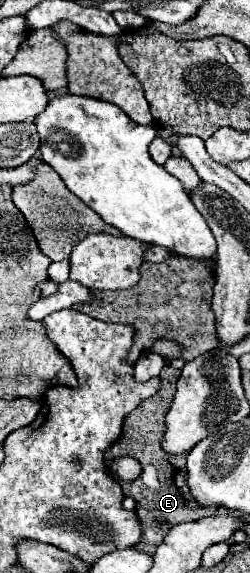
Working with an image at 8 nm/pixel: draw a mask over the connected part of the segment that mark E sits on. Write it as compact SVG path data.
M166 366L160 372L160 388L158 392L144 400L134 412L130 412L124 420L120 438L104 452L106 460L114 460L116 456L132 456L140 460L142 474L134 482L120 482L124 496L130 496L136 500L136 516L142 522L142 536L140 542L134 546L140 552L154 554L156 548L162 544L162 538L170 532L174 524L182 522L194 522L204 516L214 516L218 512L218 506L200 506L188 488L188 474L186 474L186 454L170 454L162 448L162 438L166 432L166 412L170 410L170 402L176 392L176 380L180 376L180 370Z

